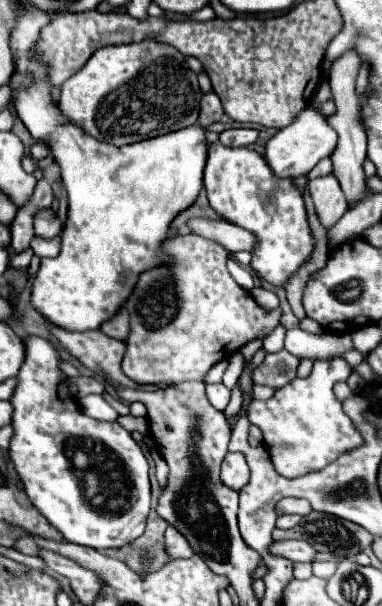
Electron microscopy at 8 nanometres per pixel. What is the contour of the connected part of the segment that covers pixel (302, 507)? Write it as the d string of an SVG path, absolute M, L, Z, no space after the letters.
M285 497L277 503L277 515L309 515L311 505L305 499L295 499L295 497Z

